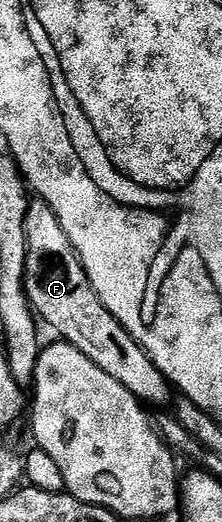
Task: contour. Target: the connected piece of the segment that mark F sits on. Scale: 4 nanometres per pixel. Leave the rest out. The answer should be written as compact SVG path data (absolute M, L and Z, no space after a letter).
M33 202L25 215L27 232L27 266L25 267L25 293L29 306L42 321L45 320L58 332L64 343L75 346L99 370L107 370L115 382L127 386L131 394L146 406L168 405L171 400L171 385L151 362L144 348L135 337L113 317L111 310L103 306L99 294L91 286L83 262L71 246L71 238L63 230L59 218L44 202Z

